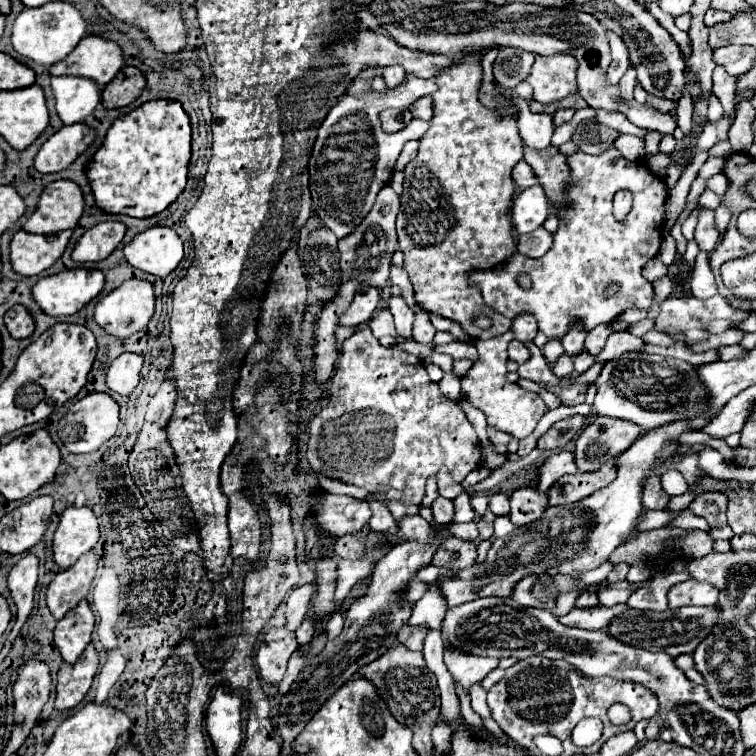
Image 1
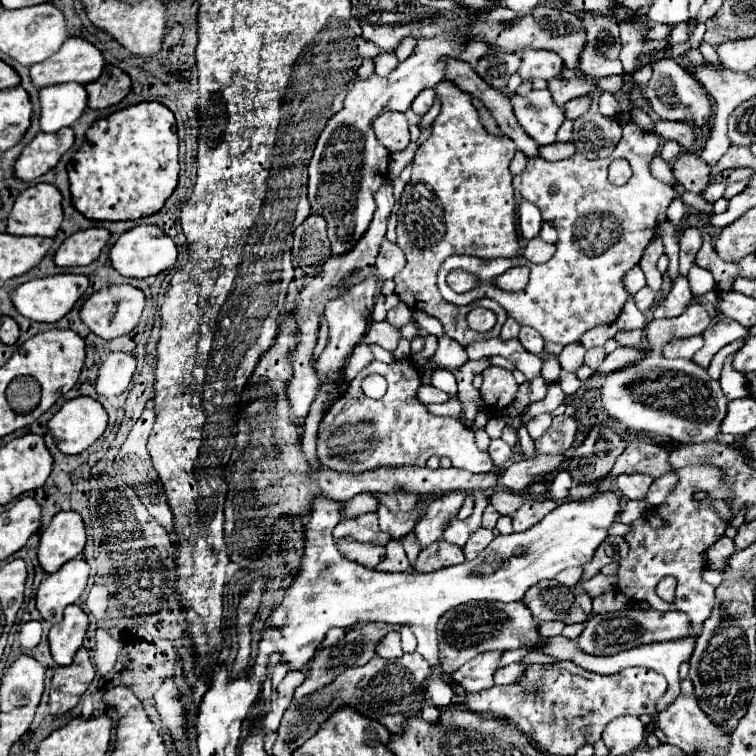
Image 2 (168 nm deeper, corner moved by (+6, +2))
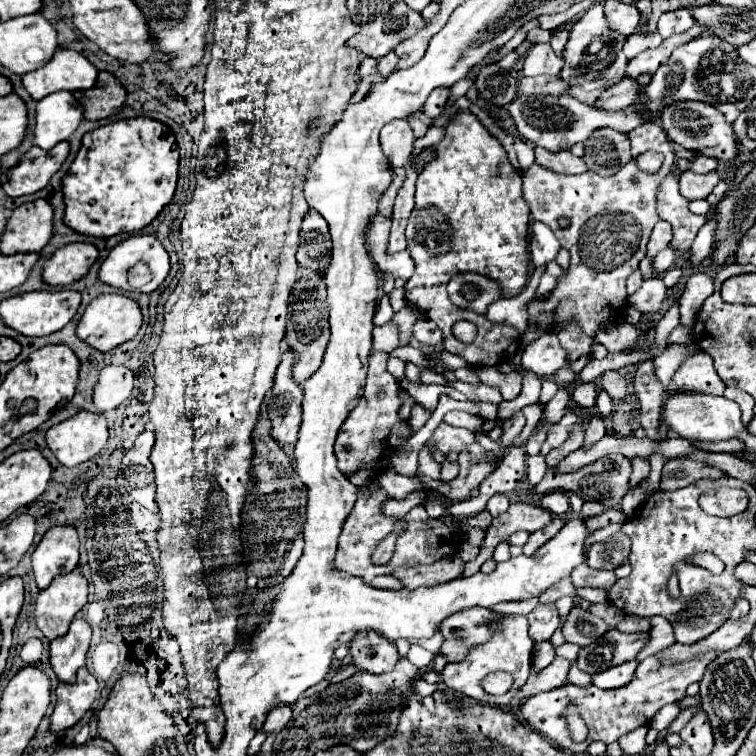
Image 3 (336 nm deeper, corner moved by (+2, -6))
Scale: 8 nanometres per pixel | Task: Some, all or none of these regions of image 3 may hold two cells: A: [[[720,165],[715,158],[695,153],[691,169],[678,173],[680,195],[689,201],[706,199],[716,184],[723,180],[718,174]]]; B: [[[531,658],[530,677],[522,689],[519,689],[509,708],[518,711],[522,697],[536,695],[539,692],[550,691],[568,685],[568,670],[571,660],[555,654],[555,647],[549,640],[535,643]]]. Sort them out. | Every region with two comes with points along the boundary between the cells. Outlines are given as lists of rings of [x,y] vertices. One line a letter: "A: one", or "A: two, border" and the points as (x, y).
A: two, border (690, 169), (698, 173), (717, 171)
B: two, border (556, 654), (545, 667), (537, 672), (531, 671)

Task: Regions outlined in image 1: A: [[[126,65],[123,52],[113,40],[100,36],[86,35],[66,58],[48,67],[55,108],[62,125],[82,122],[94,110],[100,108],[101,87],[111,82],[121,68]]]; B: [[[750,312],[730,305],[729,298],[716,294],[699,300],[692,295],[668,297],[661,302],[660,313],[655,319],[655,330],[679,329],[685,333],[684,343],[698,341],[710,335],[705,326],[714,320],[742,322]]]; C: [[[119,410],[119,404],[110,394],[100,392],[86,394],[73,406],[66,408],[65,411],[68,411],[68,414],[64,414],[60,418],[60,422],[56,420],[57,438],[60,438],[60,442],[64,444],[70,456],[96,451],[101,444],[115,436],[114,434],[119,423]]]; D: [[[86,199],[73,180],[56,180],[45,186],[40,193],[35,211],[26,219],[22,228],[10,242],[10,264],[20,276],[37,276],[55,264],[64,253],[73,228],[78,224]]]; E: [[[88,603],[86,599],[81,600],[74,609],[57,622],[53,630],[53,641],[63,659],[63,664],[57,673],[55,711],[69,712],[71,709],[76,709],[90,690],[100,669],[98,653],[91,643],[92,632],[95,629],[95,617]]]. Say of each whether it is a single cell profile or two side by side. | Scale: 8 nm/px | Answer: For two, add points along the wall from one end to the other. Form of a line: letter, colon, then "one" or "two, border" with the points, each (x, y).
A: two, border (51, 77), (83, 76), (91, 79), (100, 87)
B: one
C: one
D: two, border (21, 229), (31, 233), (43, 234), (52, 234), (65, 229), (72, 230)
E: two, border (90, 643), (85, 646), (74, 662), (63, 662)

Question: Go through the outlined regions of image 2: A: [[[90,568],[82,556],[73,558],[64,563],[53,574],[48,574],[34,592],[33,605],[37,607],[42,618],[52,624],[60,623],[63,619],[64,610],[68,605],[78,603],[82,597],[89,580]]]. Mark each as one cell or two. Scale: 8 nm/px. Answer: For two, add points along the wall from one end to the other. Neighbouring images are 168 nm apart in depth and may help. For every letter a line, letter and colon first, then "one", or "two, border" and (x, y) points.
A: one

